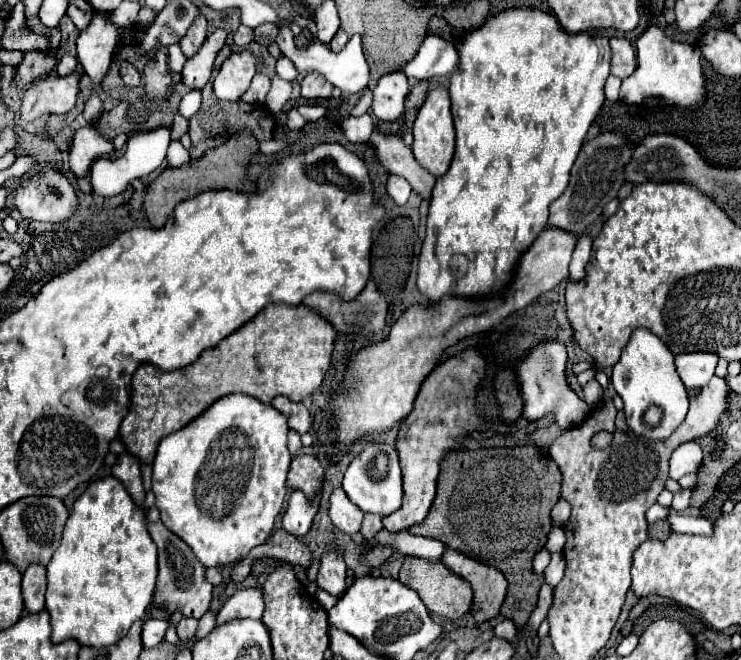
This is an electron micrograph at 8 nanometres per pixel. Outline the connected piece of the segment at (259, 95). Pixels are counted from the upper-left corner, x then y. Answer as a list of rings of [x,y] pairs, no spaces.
[[[257,73],[253,77],[253,83],[249,87],[249,91],[245,91],[243,101],[245,103],[265,103],[265,97],[271,89],[271,79],[265,73]]]

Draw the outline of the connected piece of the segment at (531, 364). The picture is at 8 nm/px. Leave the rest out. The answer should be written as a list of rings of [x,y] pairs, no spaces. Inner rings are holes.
[[[557,339],[545,341],[543,347],[533,347],[515,365],[519,395],[523,399],[523,413],[521,413],[523,421],[537,423],[545,417],[551,417],[555,425],[559,425],[561,429],[567,431],[567,429],[583,423],[583,419],[587,419],[587,415],[591,413],[591,407],[583,399],[579,399],[573,393],[573,389],[569,387],[565,367],[567,367],[567,349],[565,349],[565,343],[557,341]]]

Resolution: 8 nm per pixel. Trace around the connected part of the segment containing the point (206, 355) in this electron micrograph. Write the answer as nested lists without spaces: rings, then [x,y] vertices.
[[[275,303],[265,307],[255,319],[245,323],[239,331],[231,333],[219,345],[203,351],[199,359],[179,371],[163,371],[151,363],[141,363],[133,375],[131,387],[131,407],[119,427],[119,439],[125,443],[127,451],[133,453],[143,465],[151,465],[155,459],[155,451],[159,441],[187,425],[195,415],[205,411],[215,399],[231,393],[245,393],[263,403],[271,403],[275,395],[285,395],[291,401],[301,401],[303,397],[311,395],[323,381],[333,353],[335,331],[333,327],[321,319],[315,311],[299,305],[287,307],[285,303]]]

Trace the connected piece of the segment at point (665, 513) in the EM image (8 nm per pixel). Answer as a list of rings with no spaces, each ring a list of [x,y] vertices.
[[[655,503],[649,511],[647,511],[647,521],[655,523],[655,521],[667,521],[669,517],[669,507],[663,507],[659,503]]]

